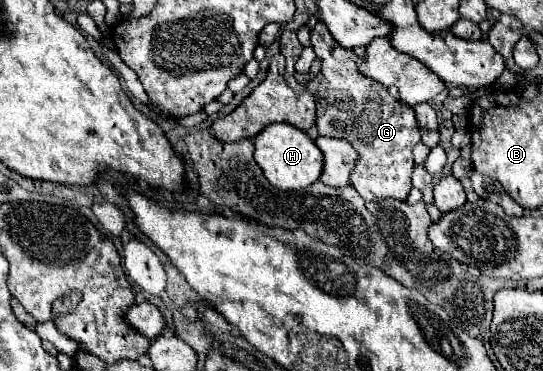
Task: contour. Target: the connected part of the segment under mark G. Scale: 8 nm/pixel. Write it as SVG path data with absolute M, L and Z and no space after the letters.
M317 23L311 31L311 43L321 59L321 73L315 75L309 83L299 83L295 75L295 63L301 57L301 43L295 31L285 29L281 33L281 53L287 59L285 67L285 81L293 87L305 87L315 95L317 101L317 129L323 137L341 137L347 139L359 153L355 171L351 173L351 185L359 191L365 201L379 201L379 199L407 199L413 185L411 175L415 169L413 163L413 147L421 141L419 123L415 119L415 111L405 103L393 99L381 83L359 75L359 65L363 57L355 55L353 49L345 49L335 43L331 33L327 31L325 23Z

